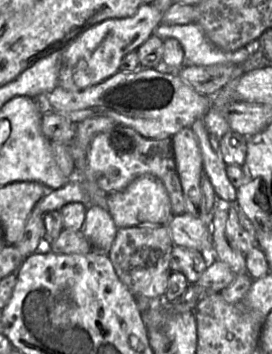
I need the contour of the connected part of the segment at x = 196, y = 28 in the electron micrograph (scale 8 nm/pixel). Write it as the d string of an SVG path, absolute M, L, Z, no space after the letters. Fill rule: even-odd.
M161 23L155 34L163 40L177 39L183 46L185 64L192 66L210 66L217 64L241 65L252 54L250 44L234 52L226 52L215 46L197 23L185 25L167 25Z

